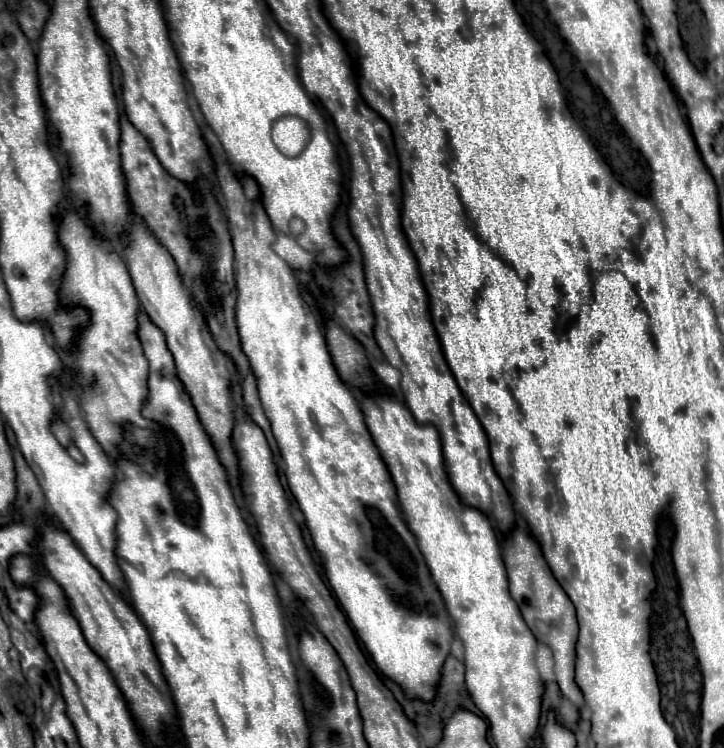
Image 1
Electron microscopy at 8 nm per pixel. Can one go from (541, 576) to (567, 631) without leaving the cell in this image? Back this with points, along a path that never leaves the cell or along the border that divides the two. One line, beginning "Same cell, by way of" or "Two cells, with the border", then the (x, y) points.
Same cell, by way of (550, 614)

